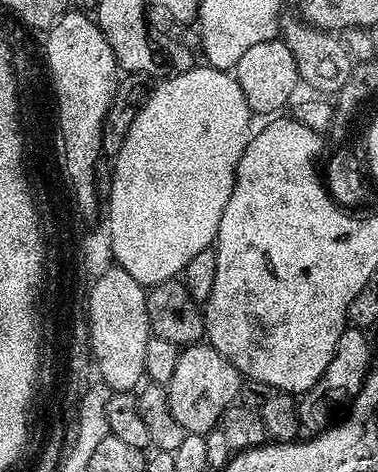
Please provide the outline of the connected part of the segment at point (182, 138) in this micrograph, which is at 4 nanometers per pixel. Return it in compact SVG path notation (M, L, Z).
M205 63L183 73L175 72L173 76L168 78L163 85L155 84L151 88L145 105L136 115L136 123L132 123L128 136L124 139L124 147L120 147L120 151L112 158L114 177L111 195L108 198L108 204L110 204L108 232L111 235L111 251L114 253L117 268L128 271L128 275L132 275L132 279L139 281L144 287L175 280L186 265L192 263L193 257L200 255L200 251L209 249L215 244L220 227L220 215L224 215L224 207L228 207L228 199L232 195L234 176L238 170L240 155L244 155L246 145L252 136L252 128L250 129L252 114L244 99L244 91L240 91L237 76L231 75L225 69L212 69Z

